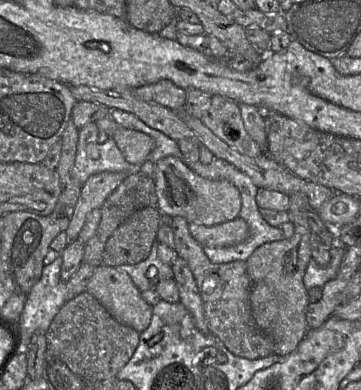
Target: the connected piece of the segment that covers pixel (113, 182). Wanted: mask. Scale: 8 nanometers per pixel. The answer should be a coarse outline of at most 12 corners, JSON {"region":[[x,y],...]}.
{"region":[[122,172],[91,175],[67,228],[69,243],[79,237],[87,215],[100,209],[126,177]]}

